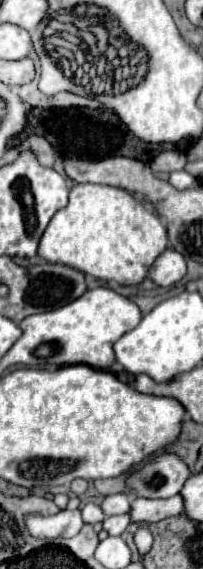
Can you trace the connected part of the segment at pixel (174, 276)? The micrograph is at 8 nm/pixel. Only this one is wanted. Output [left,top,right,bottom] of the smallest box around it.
[148,248,186,286]

